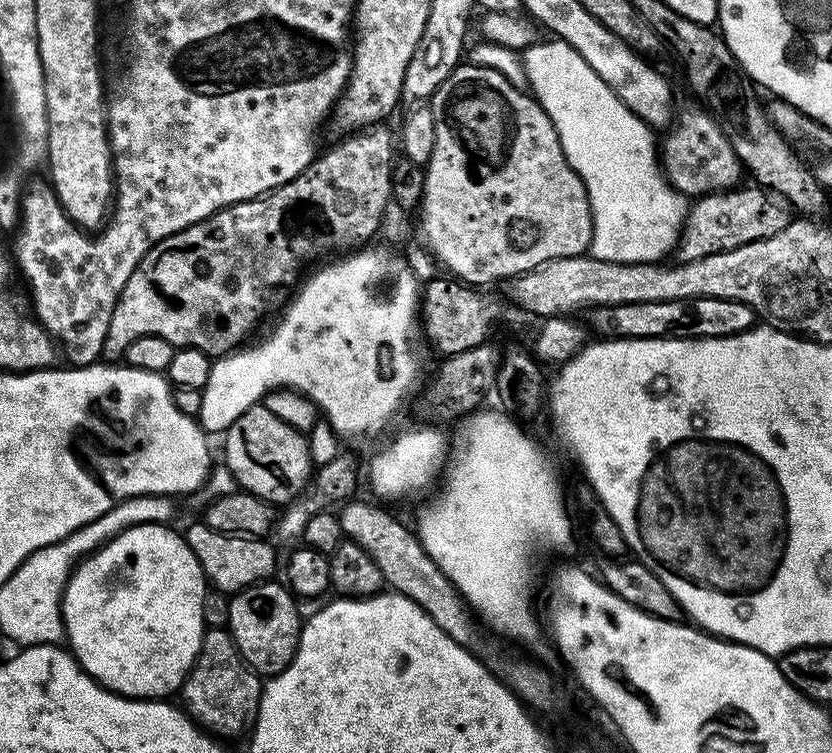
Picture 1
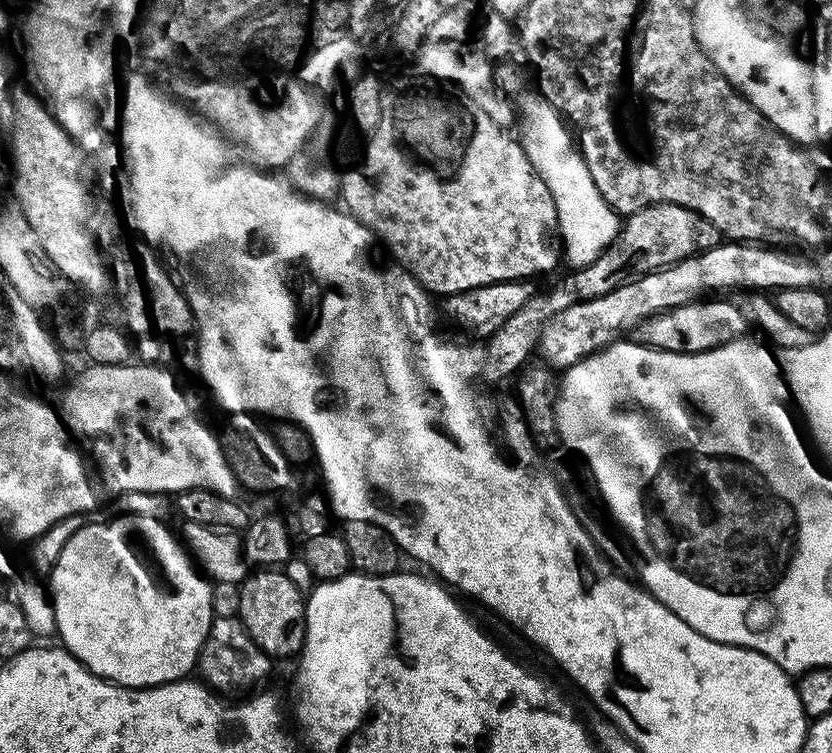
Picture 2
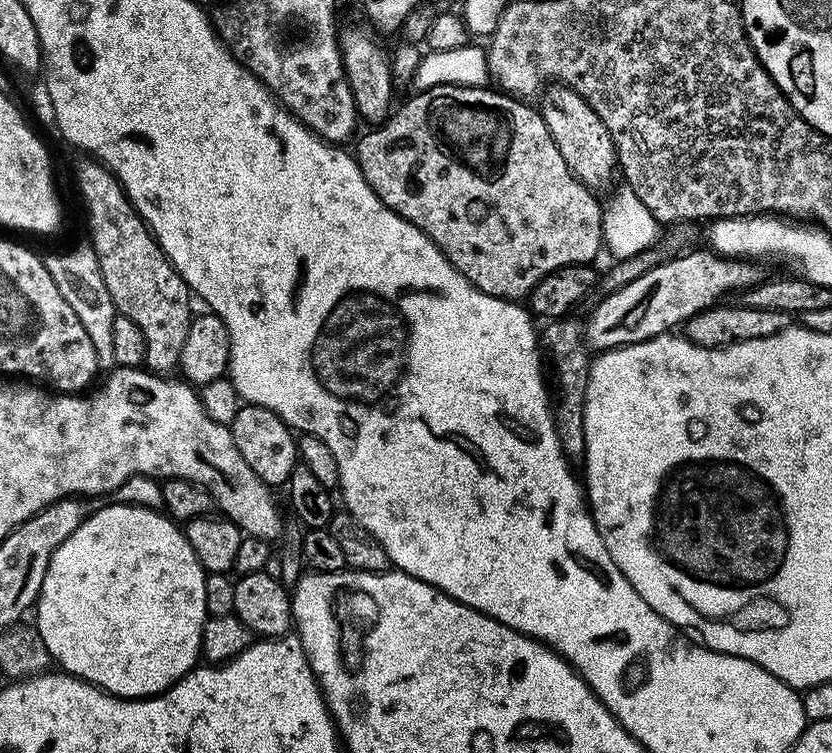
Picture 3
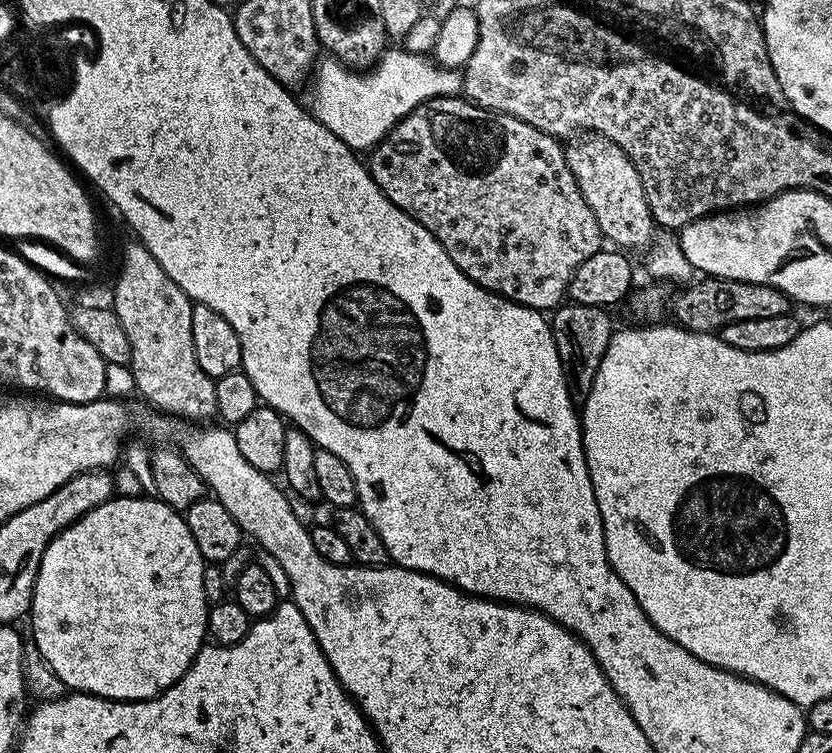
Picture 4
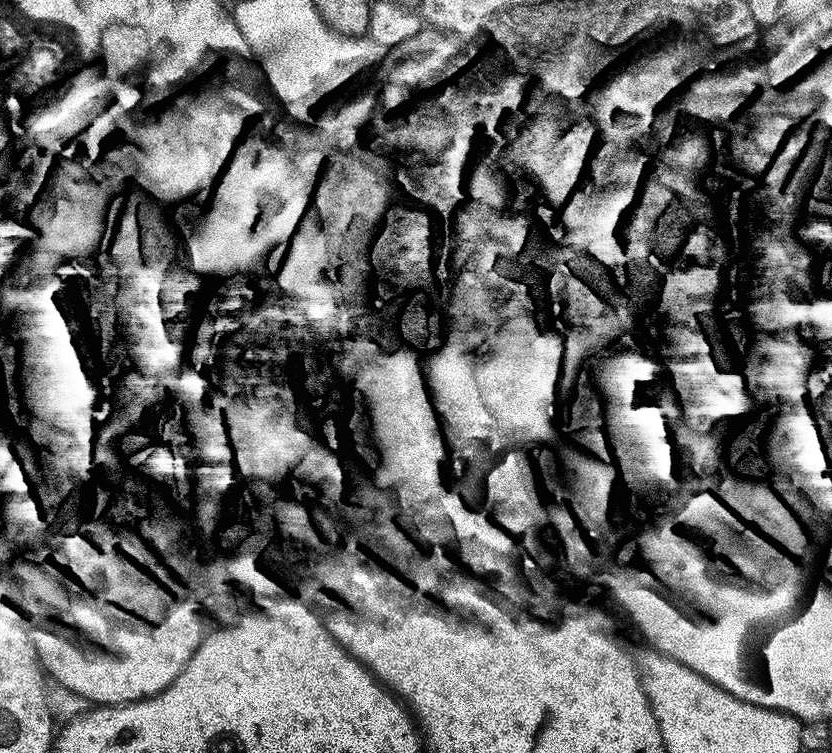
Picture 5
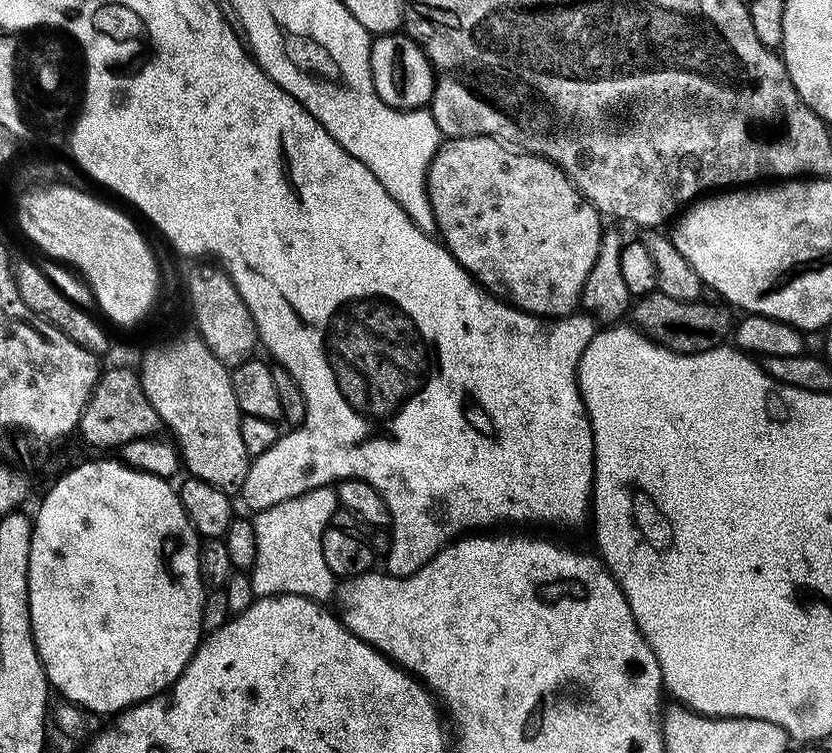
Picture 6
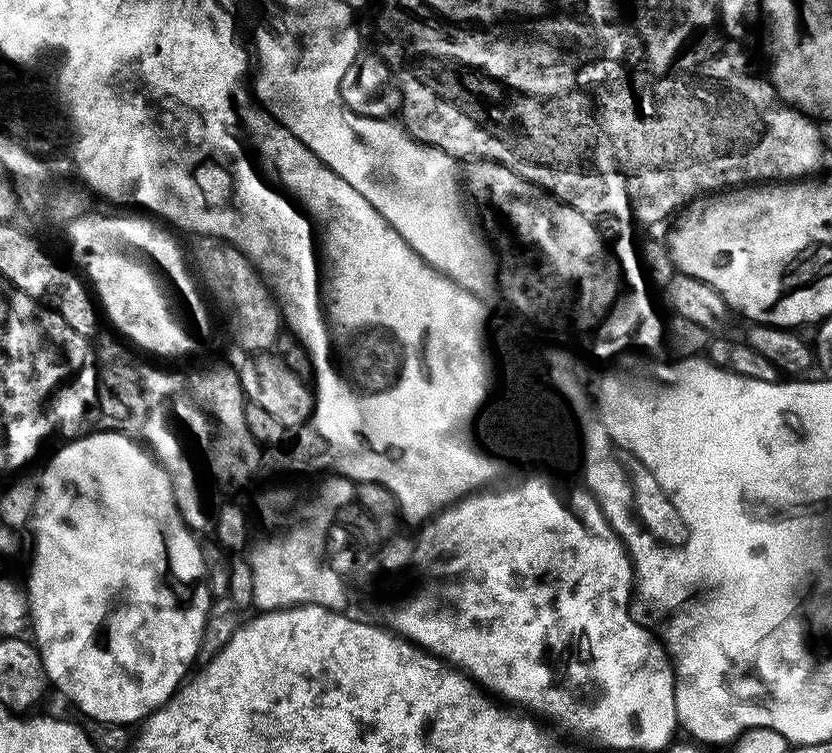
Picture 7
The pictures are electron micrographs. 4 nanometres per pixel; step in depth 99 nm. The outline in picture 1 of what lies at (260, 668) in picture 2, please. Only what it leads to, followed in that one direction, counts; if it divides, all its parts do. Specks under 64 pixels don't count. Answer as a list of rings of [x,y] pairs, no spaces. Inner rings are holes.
[[[208,628],[194,666],[184,679],[182,704],[188,715],[213,737],[240,736],[244,731],[245,735],[256,723],[261,691],[261,677],[240,655],[231,632],[224,628]]]

